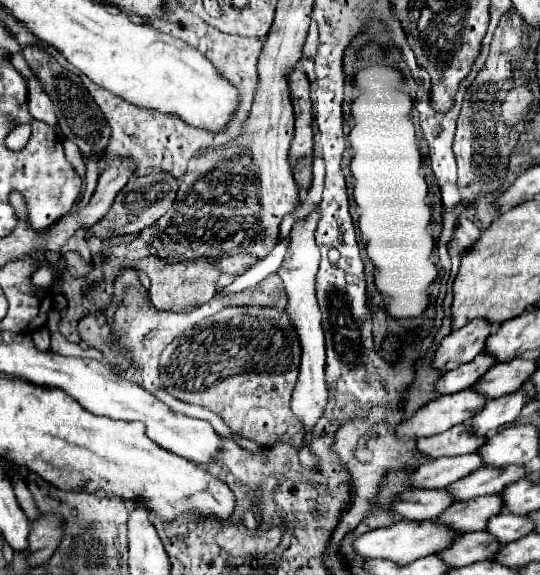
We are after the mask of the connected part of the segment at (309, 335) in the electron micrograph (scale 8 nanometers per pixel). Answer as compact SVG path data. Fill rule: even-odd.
M311 213L307 221L299 221L293 225L291 231L291 245L287 249L287 255L277 269L277 275L281 277L289 305L285 307L291 323L297 327L297 335L301 339L301 367L299 367L299 379L293 391L291 409L295 417L303 423L303 433L311 433L315 423L321 419L325 405L327 405L327 383L325 383L325 337L323 337L323 325L321 325L321 311L315 299L315 275L319 269L319 247L315 245L315 225L317 225L317 213Z

